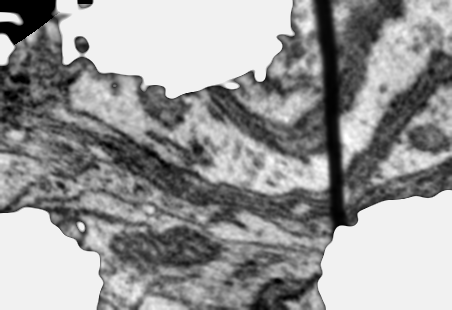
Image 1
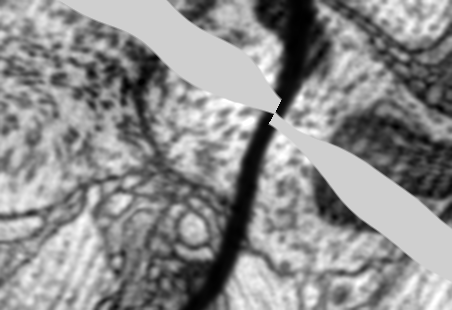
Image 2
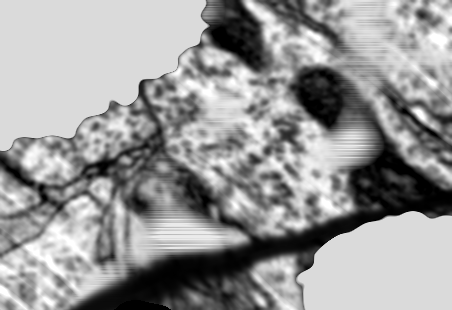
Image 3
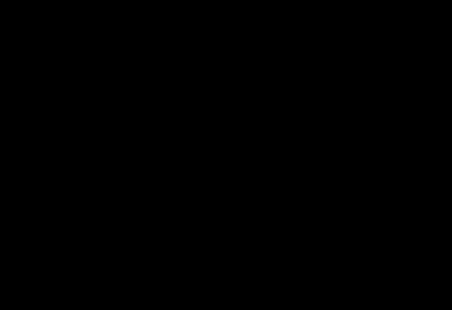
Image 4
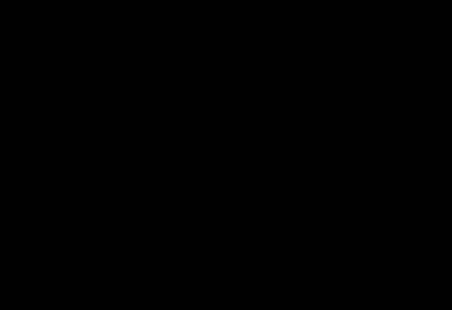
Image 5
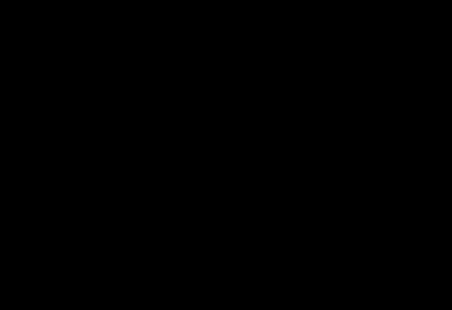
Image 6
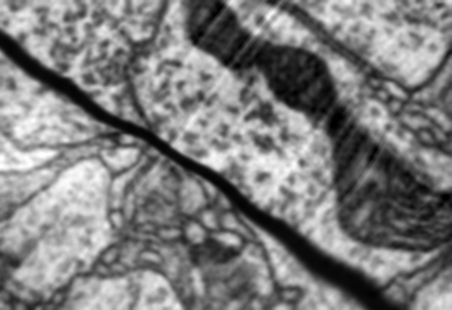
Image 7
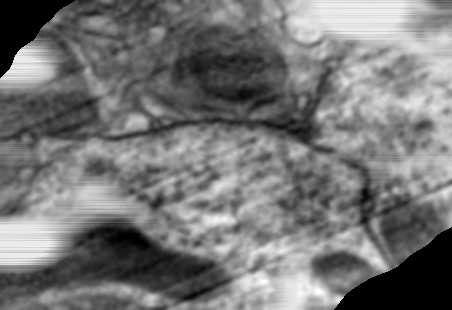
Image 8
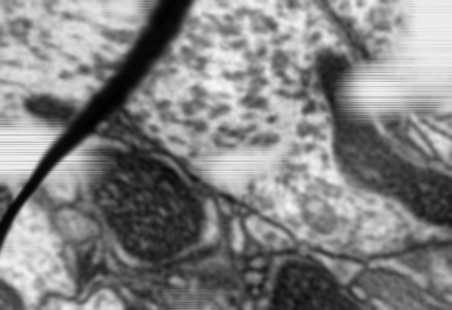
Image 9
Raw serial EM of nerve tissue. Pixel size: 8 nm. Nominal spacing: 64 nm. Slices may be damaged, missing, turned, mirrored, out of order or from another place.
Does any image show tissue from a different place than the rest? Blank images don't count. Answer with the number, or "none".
1

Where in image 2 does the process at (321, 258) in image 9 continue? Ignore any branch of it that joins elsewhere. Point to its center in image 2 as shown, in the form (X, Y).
(312, 293)

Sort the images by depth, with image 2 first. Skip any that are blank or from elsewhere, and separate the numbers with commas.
2, 7, 3, 8, 9

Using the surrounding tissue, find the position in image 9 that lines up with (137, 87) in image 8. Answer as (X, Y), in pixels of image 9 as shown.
(235, 254)

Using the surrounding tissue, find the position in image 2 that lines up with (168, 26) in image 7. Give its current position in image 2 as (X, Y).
(220, 3)

